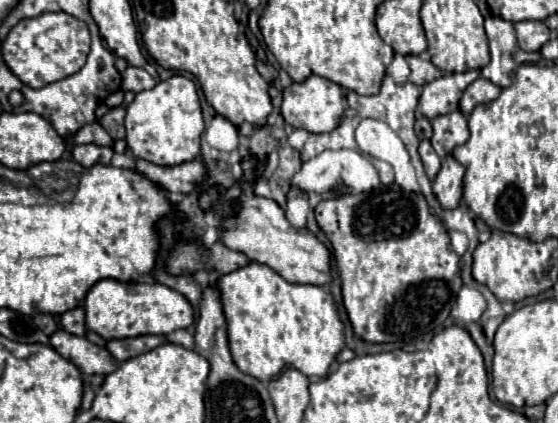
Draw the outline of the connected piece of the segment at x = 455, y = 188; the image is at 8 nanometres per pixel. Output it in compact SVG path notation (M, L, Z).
M447 156L443 160L441 170L439 170L437 178L433 180L433 194L439 200L441 208L451 210L461 204L463 174L465 174L465 168L453 156Z

